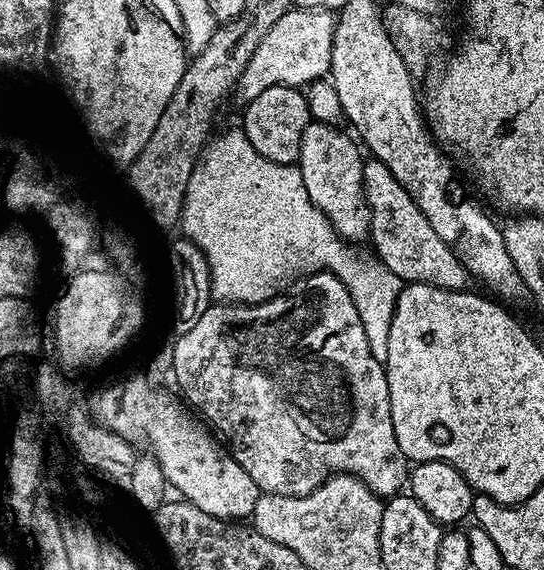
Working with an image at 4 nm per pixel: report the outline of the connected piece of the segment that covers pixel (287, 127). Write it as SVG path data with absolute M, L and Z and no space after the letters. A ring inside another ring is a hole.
M294 86L265 88L261 96L246 103L245 109L247 111L243 114L241 129L249 144L253 144L253 148L257 148L261 156L282 166L298 163L301 140L305 136L307 126L313 121L304 91Z

